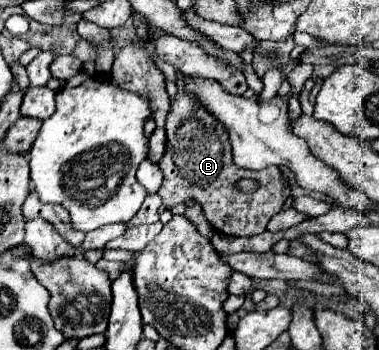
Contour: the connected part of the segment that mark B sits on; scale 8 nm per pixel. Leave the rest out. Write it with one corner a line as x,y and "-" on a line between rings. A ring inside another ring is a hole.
176,71
176,87
178,95
176,99
172,99
166,117
166,151
158,161
164,173
162,185
158,189
162,205
166,209
172,209
174,205
192,199
204,209
208,223
224,235
252,237
262,233
268,221
282,211
284,201
290,195
290,185
282,179
278,167
268,167
260,171
236,167
232,161
232,147
224,125
184,91
184,75
180,71
-
244,177
258,183
258,189
254,193
244,193
236,187
238,181

